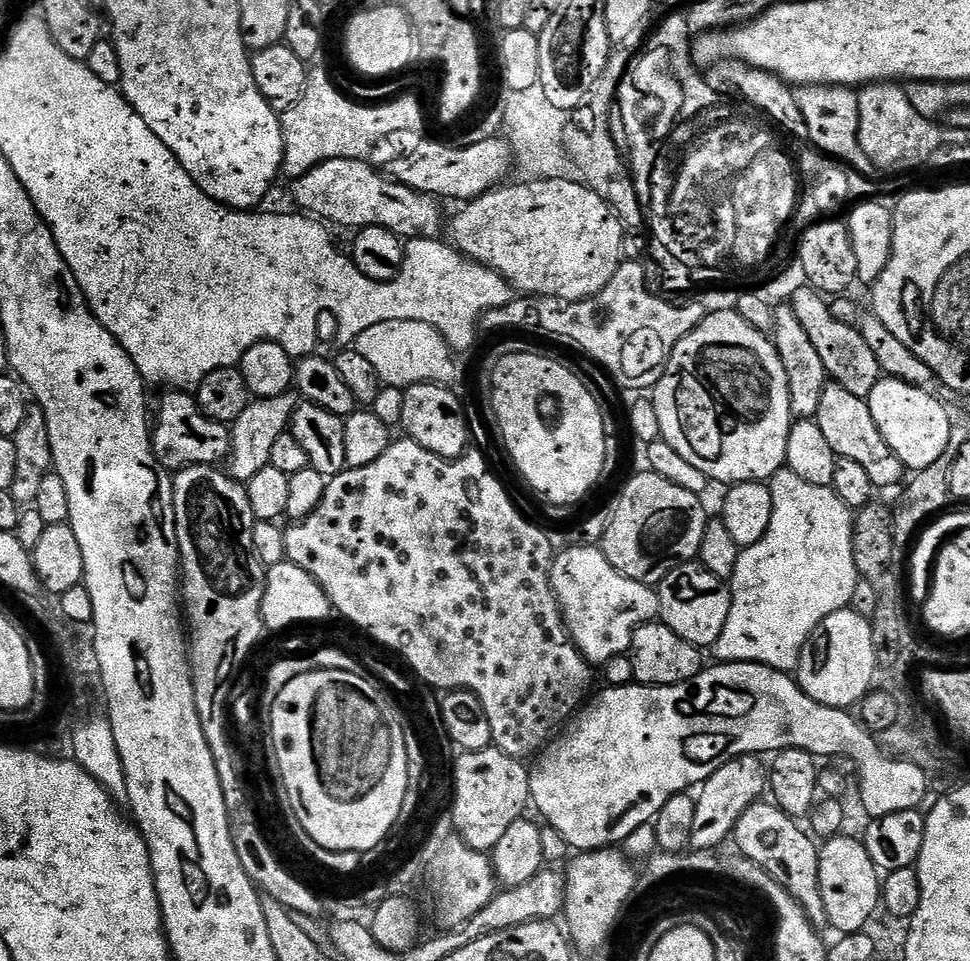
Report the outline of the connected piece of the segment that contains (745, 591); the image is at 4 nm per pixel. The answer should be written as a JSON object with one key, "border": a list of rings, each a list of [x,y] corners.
{"border":[[[787,466],[774,473],[768,489],[774,502],[770,526],[766,526],[766,534],[762,534],[754,546],[741,551],[738,566],[734,566],[730,581],[730,618],[726,618],[726,626],[714,645],[714,653],[715,659],[720,662],[761,664],[792,674],[812,631],[827,616],[851,605],[855,587],[861,580],[852,545],[854,512],[846,506],[846,502],[842,502],[842,498],[838,498],[832,487],[806,482]]]}

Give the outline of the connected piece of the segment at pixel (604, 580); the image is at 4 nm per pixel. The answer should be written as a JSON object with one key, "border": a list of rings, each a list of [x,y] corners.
{"border":[[[596,546],[563,549],[552,562],[552,589],[568,636],[592,666],[603,666],[610,658],[625,655],[636,631],[660,615],[657,589],[618,574]]]}

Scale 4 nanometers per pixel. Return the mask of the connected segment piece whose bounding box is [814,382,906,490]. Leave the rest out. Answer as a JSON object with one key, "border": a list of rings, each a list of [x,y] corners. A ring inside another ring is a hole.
{"border":[[[829,382],[822,390],[822,402],[818,402],[814,421],[837,458],[850,458],[850,462],[859,462],[866,469],[873,489],[892,488],[900,479],[905,479],[904,463],[890,450],[890,446],[886,446],[886,438],[882,438],[878,426],[874,426],[874,414],[870,414],[865,397],[850,394],[850,390]]]}

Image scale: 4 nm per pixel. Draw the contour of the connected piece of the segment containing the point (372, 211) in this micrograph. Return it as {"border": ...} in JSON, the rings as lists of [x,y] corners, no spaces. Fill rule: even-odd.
{"border":[[[334,158],[314,166],[306,174],[295,177],[291,184],[292,196],[300,207],[297,209],[303,210],[307,215],[321,222],[327,222],[329,225],[337,224],[340,228],[352,228],[351,230],[385,228],[395,236],[413,240],[435,240],[441,235],[440,231],[443,228],[445,231],[446,216],[444,220],[439,206],[436,205],[439,203],[435,197],[427,196],[424,192],[415,192],[410,186],[399,184],[385,173],[384,177],[382,173],[375,172],[368,163],[367,159]]]}

